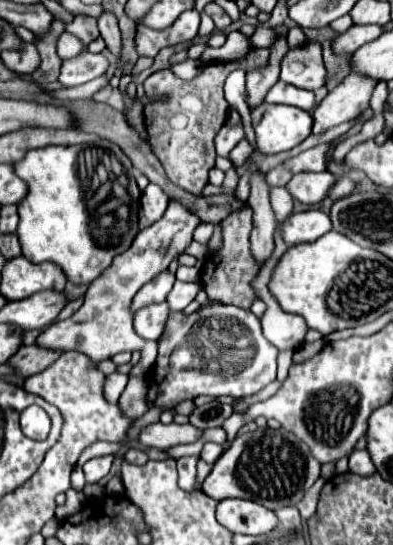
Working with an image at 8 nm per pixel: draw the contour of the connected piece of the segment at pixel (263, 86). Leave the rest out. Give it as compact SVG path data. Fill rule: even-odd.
M277 25L273 27L273 31L277 33L277 39L275 43L269 47L271 55L269 55L269 61L265 67L259 67L255 71L249 71L247 75L247 105L249 109L255 109L259 107L263 101L265 101L265 95L269 91L269 87L273 87L279 79L279 61L281 61L281 55L285 55L285 51L289 49L287 45L287 27L285 25Z

